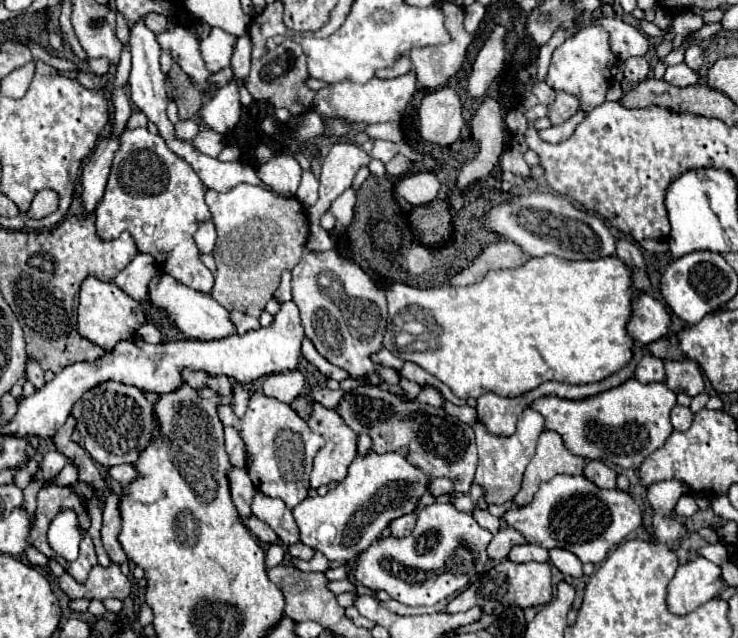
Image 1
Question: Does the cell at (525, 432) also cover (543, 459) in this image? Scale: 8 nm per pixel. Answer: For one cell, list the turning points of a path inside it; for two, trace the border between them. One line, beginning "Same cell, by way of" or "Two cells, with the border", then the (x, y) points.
Two cells, with the border (514, 501), (516, 494), (520, 491), (524, 472), (530, 460), (534, 457), (538, 438), (545, 429)

